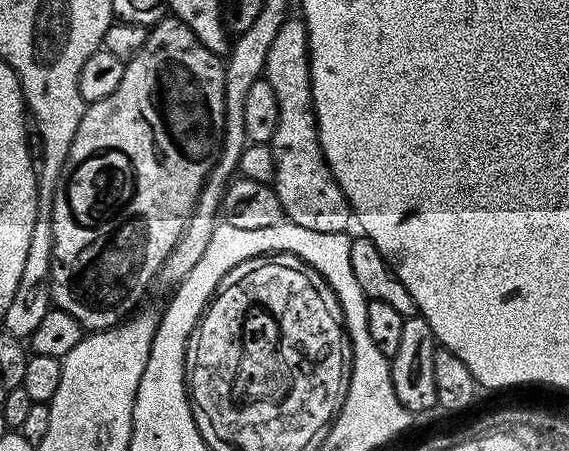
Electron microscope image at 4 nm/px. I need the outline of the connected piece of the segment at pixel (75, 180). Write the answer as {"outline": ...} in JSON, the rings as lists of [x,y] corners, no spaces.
{"outline":[[[166,16],[150,29],[147,44],[135,52],[135,56],[125,64],[123,80],[119,80],[119,88],[111,92],[111,96],[103,100],[88,103],[83,112],[83,120],[79,120],[79,128],[75,128],[75,140],[71,140],[71,152],[67,152],[67,160],[63,164],[63,172],[53,189],[51,205],[53,214],[49,218],[53,243],[51,244],[51,268],[49,269],[49,296],[56,309],[67,312],[79,320],[86,331],[111,330],[122,320],[130,317],[138,309],[137,301],[145,294],[145,289],[160,275],[167,256],[171,256],[171,248],[181,239],[183,228],[193,214],[197,205],[197,197],[203,188],[205,178],[217,163],[217,153],[221,151],[221,137],[225,131],[225,67],[222,59],[213,54],[178,18]]]}

